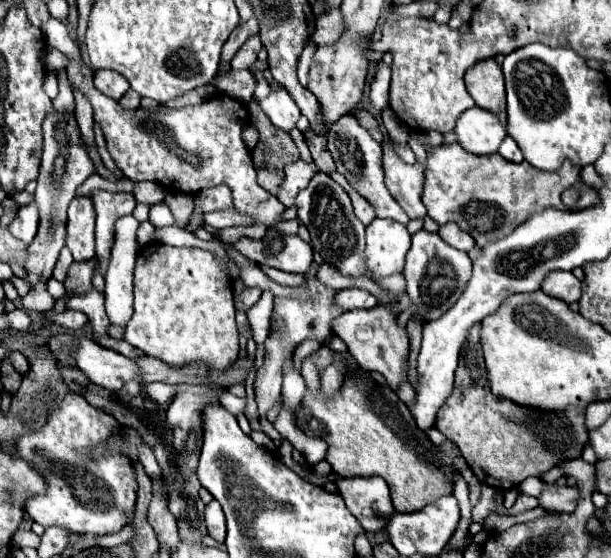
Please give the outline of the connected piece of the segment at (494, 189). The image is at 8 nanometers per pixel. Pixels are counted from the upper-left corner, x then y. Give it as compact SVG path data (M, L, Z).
M454 142L428 150L422 202L428 216L438 224L456 222L478 246L486 246L486 242L496 242L510 234L536 212L546 208L566 210L560 196L574 182L580 182L580 168L570 162L564 162L556 172L542 172L526 162L508 162L500 154L470 154Z

